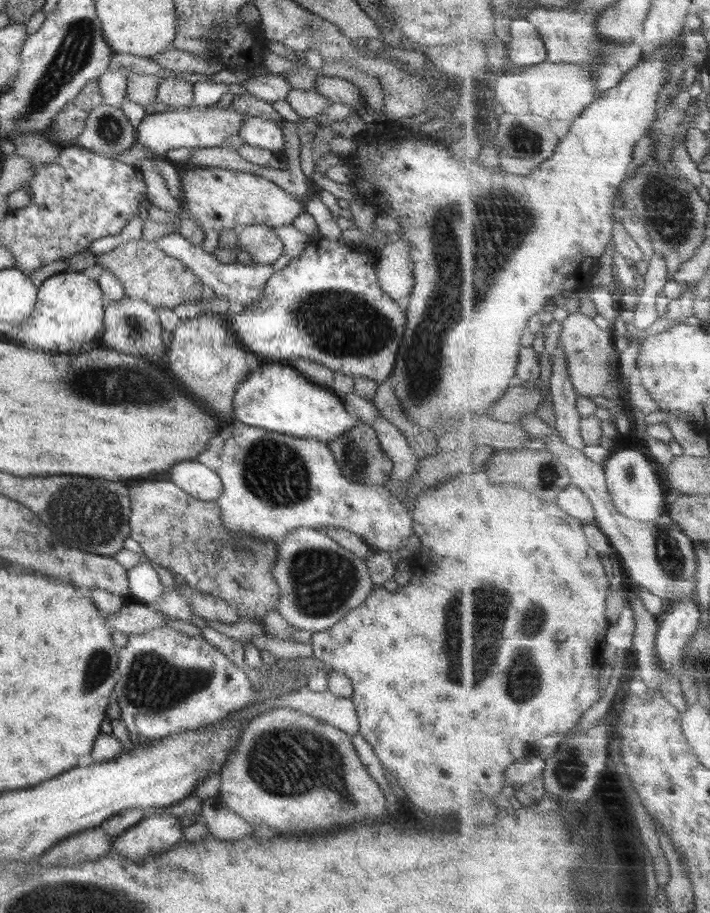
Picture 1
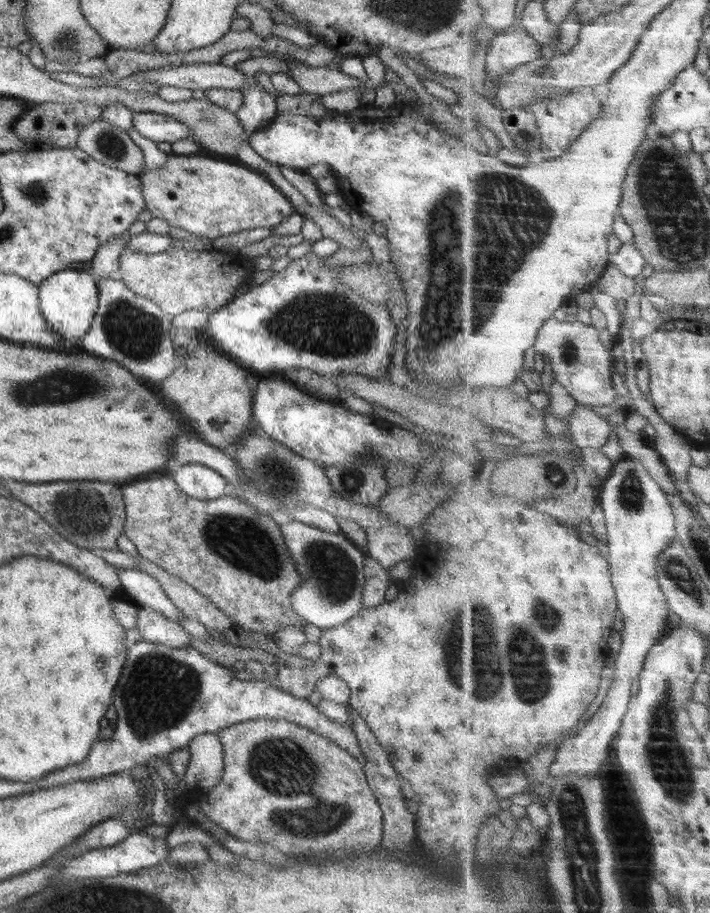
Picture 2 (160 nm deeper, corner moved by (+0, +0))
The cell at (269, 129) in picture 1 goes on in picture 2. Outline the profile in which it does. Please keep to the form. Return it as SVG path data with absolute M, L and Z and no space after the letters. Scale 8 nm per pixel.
M245 85L239 91L243 97L243 106L234 115L245 134L250 135L252 132L260 131L272 123L277 110L270 94L259 85Z

